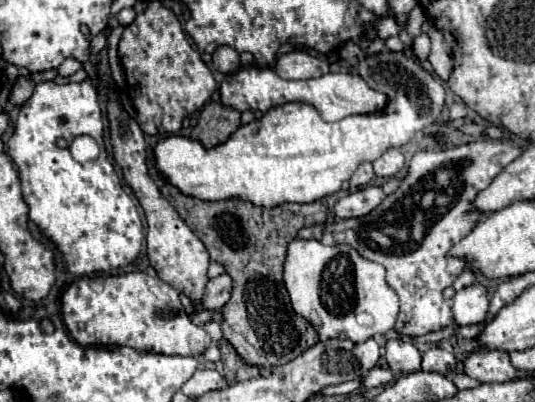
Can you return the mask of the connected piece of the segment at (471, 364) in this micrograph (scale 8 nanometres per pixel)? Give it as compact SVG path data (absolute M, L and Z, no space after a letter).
M478 350L466 358L464 372L480 382L508 382L514 380L518 370L510 364L508 352Z

